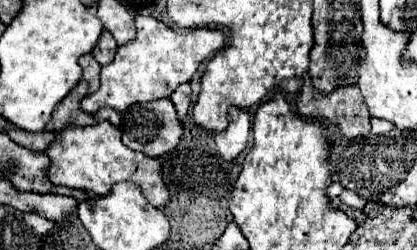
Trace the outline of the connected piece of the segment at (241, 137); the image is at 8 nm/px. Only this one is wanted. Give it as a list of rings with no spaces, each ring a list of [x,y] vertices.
[[[231,108],[229,126],[225,128],[225,132],[215,132],[217,150],[225,160],[235,160],[235,156],[247,146],[249,128],[249,112],[245,108]]]

